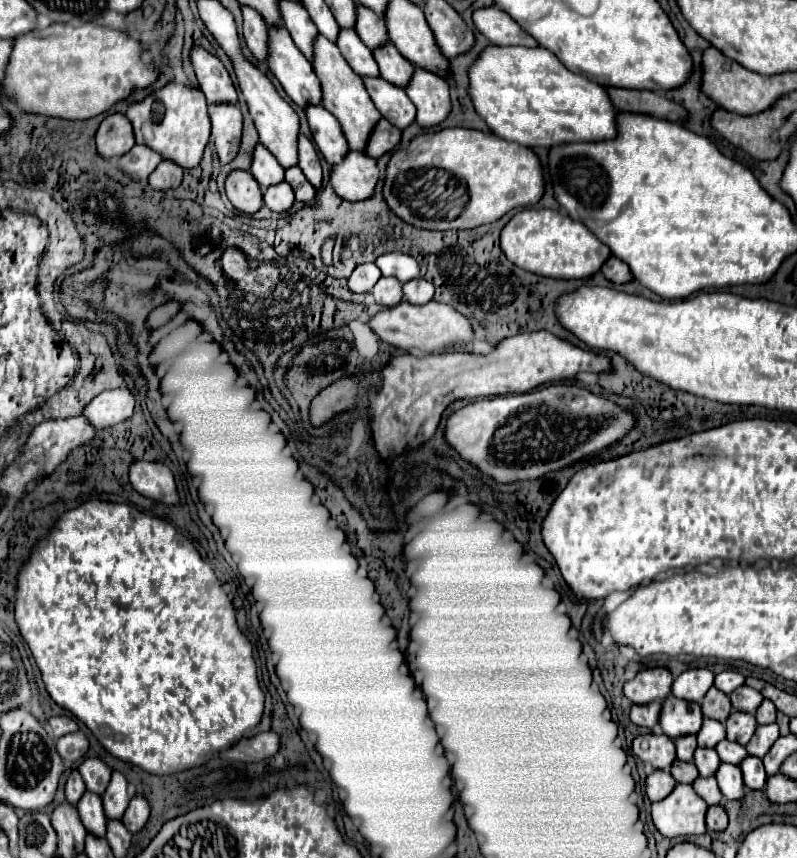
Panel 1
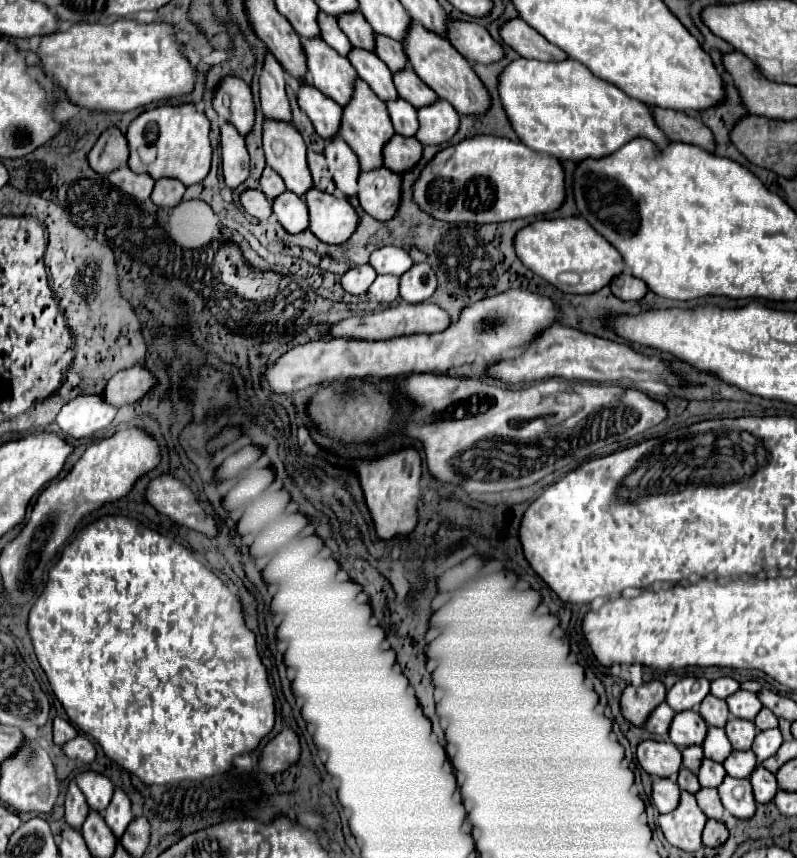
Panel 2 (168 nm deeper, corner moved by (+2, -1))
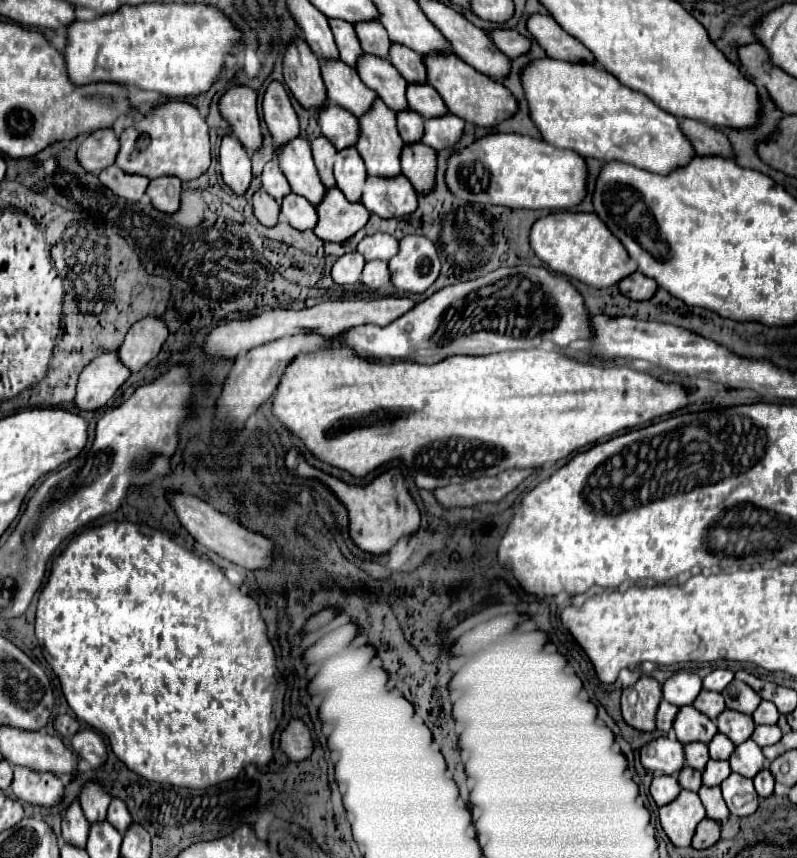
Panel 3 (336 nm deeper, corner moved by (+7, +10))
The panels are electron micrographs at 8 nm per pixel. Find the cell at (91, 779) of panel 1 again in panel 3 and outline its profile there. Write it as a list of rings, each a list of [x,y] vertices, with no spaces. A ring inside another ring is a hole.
[[[89,783],[89,785],[85,785],[85,789],[79,797],[79,803],[85,813],[85,819],[89,821],[89,825],[93,825],[97,821],[105,821],[111,797],[97,783]]]

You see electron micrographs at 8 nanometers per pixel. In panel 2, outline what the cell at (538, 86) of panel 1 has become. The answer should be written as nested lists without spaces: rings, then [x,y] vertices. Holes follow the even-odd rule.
[[[512,60],[498,76],[502,108],[522,144],[536,152],[546,152],[564,160],[602,158],[616,152],[636,136],[666,144],[668,138],[654,124],[646,104],[626,96],[614,84],[592,76],[588,68],[574,60],[538,62]]]

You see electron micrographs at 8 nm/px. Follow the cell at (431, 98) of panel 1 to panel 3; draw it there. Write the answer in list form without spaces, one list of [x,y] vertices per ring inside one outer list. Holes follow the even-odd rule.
[[[447,113],[445,117],[427,119],[425,121],[425,135],[423,135],[421,143],[433,147],[435,151],[449,149],[463,137],[463,125],[465,123],[451,113]]]

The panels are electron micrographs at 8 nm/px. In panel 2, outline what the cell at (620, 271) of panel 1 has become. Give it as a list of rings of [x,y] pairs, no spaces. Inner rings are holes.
[[[622,272],[620,276],[616,276],[610,288],[612,288],[612,294],[622,300],[640,300],[648,292],[648,286],[640,278],[628,272]]]

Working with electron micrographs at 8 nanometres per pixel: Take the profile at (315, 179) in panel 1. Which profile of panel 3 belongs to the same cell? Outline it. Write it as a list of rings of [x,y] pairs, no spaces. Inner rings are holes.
[[[317,137],[315,141],[311,141],[311,149],[313,149],[315,167],[317,167],[317,171],[319,171],[321,181],[325,183],[325,187],[335,187],[333,161],[335,161],[337,149],[335,149],[325,137]]]

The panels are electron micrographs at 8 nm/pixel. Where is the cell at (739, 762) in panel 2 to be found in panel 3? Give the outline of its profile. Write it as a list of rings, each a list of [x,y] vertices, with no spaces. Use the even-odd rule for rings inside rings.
[[[749,739],[735,749],[729,763],[735,773],[753,779],[761,769],[765,769],[765,755],[763,755],[761,747]]]

